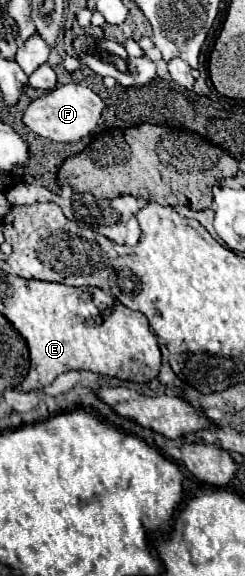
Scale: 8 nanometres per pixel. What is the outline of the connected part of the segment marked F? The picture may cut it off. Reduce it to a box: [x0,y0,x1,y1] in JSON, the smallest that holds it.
[24,83,104,143]

